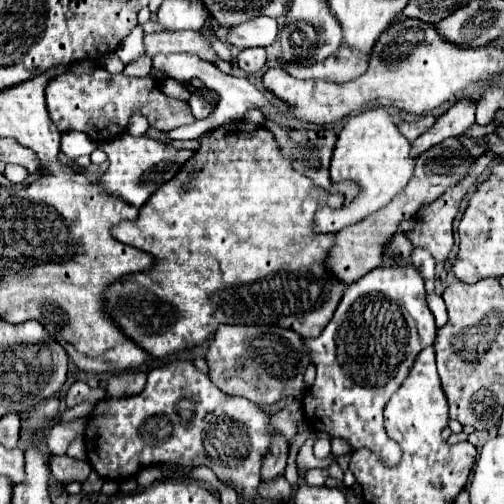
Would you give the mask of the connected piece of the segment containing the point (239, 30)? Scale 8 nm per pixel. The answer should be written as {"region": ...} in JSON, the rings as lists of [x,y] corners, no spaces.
{"region":[[[262,16],[248,20],[236,28],[230,28],[230,44],[238,48],[252,48],[252,46],[270,46],[276,40],[278,34],[278,22]]]}

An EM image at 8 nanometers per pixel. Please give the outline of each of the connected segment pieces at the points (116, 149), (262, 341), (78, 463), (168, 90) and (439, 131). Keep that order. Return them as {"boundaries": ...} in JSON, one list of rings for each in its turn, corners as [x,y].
{"boundaries":[[[[122,134],[122,136],[102,144],[100,148],[108,154],[110,166],[106,172],[98,174],[94,184],[102,192],[108,192],[108,196],[116,196],[136,208],[140,208],[152,196],[152,192],[156,192],[156,188],[160,188],[164,182],[168,182],[180,170],[180,166],[192,156],[192,150],[176,150],[176,148],[172,148],[164,142],[152,140],[148,136],[134,138],[130,134]]],[[[220,326],[208,348],[210,380],[228,396],[244,396],[264,406],[286,396],[302,398],[304,372],[312,364],[306,342],[294,330],[280,326]]],[[[52,456],[50,460],[50,472],[54,476],[54,480],[62,486],[70,484],[70,482],[84,482],[90,474],[92,466],[88,460],[76,460],[70,456]]],[[[171,78],[166,79],[161,89],[168,97],[183,101],[188,101],[190,99],[190,90]]],[[[468,100],[456,102],[446,114],[442,114],[436,120],[436,124],[428,132],[424,132],[414,140],[414,146],[416,146],[414,154],[418,156],[420,152],[428,150],[432,144],[444,142],[450,136],[462,136],[474,124],[474,110],[476,110],[476,104]]]]}

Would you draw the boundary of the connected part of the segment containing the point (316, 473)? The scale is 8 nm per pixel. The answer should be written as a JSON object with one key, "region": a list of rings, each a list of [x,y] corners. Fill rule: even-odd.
{"region":[[[308,470],[308,474],[306,474],[308,486],[324,486],[326,478],[328,478],[326,470]]]}

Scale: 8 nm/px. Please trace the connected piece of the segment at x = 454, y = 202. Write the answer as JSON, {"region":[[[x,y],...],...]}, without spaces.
{"region":[[[466,178],[458,186],[444,192],[440,200],[434,200],[432,204],[422,206],[422,210],[418,212],[420,224],[416,224],[414,230],[406,234],[416,248],[428,250],[436,258],[436,262],[444,262],[454,246],[452,222],[470,186],[472,182]]]}

